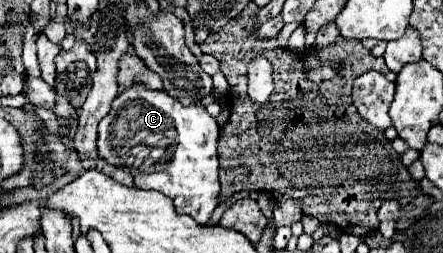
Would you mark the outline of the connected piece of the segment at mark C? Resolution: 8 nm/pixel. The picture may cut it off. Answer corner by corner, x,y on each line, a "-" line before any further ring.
133,85
123,91
111,105
109,115
99,125
99,157
107,163
129,171
133,175
133,183
139,189
153,189
167,195
175,211
181,215
193,217
199,225
209,225
211,213
219,205
219,161
217,161
217,139
219,125
205,109
191,109
173,101
165,91
149,91
145,85

